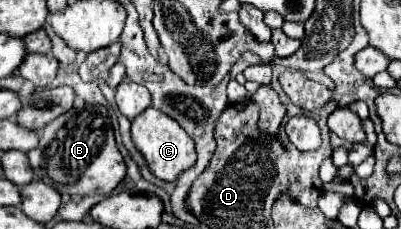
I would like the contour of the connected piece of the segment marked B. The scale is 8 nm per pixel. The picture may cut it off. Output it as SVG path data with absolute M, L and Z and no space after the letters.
M85 105L85 109L71 109L59 119L43 127L39 145L27 153L39 181L55 187L61 195L109 195L127 173L123 155L117 149L113 125L107 107Z

